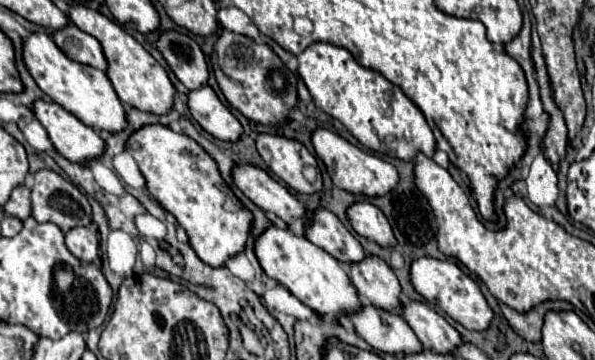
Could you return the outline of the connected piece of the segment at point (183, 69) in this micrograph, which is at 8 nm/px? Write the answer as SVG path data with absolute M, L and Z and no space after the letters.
M168 30L158 40L158 50L178 76L178 80L188 88L196 90L208 84L208 64L200 46L186 34Z

